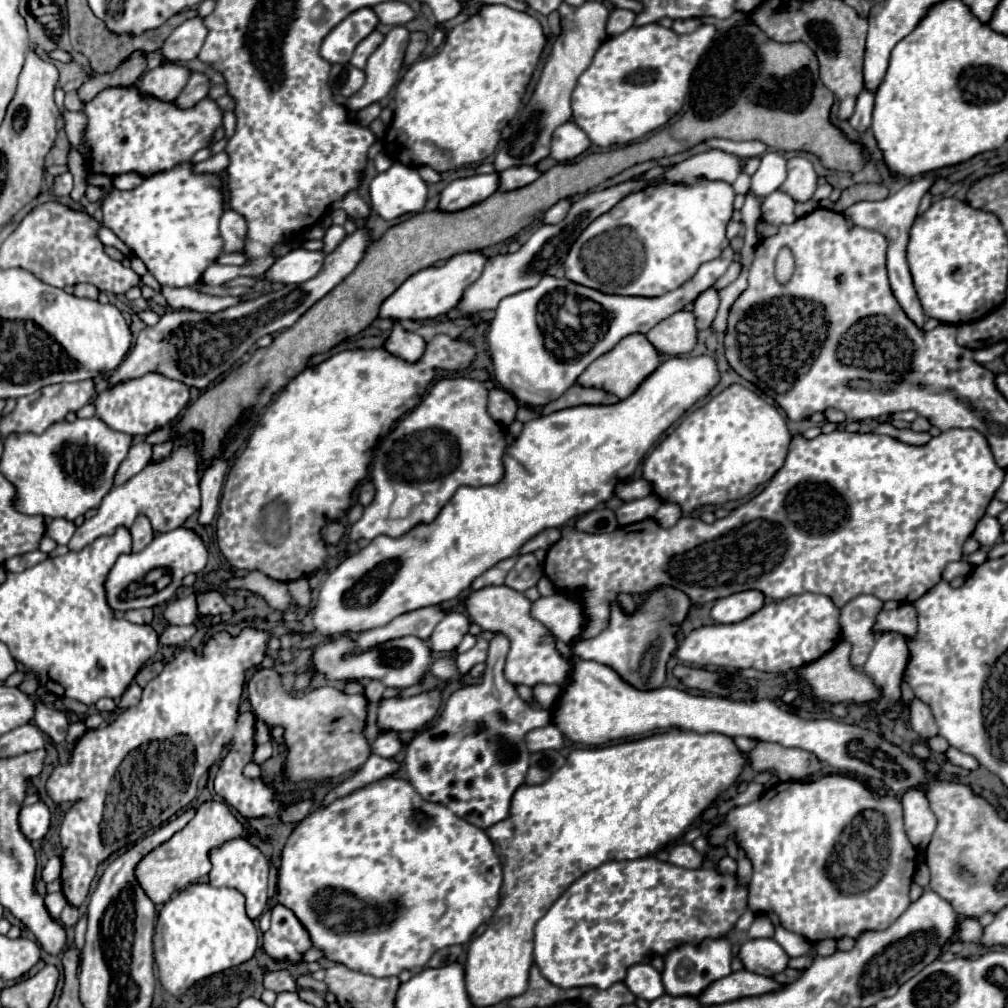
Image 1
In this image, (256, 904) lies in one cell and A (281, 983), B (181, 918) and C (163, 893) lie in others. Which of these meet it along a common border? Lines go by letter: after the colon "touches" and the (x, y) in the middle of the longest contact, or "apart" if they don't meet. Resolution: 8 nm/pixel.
A: apart
B: touches (240, 893)
C: touches (217, 846)

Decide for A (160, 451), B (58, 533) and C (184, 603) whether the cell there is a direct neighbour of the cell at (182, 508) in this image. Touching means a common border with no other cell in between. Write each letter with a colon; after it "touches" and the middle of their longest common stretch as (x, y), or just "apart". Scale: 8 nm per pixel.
A: touches (165, 457)
B: touches (71, 537)
C: apart

